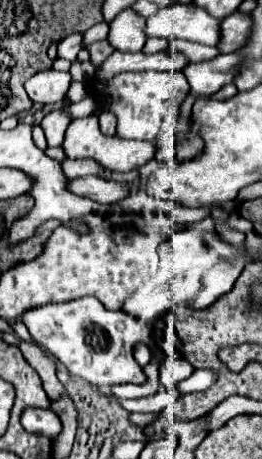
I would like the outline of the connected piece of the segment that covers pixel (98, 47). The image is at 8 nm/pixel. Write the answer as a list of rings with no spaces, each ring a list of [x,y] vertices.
[[[101,40],[101,42],[93,42],[93,44],[89,46],[89,52],[91,52],[93,64],[99,66],[99,64],[113,52],[113,48],[107,44],[107,40]]]

